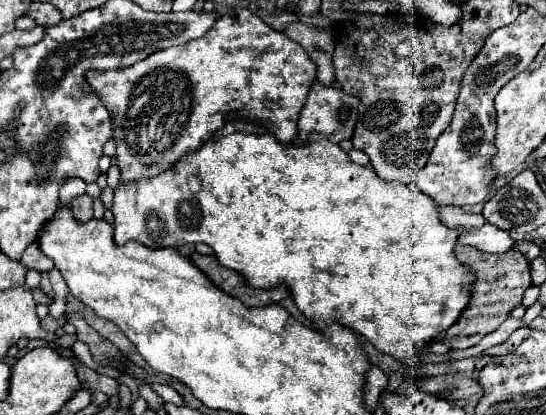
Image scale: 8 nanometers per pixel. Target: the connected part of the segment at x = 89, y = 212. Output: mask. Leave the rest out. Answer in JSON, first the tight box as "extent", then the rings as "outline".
{"extent":[71,194,93,222],"outline":[[[87,194],[75,198],[71,204],[71,212],[73,212],[75,220],[81,220],[81,222],[91,220],[93,218],[93,198]]]}

